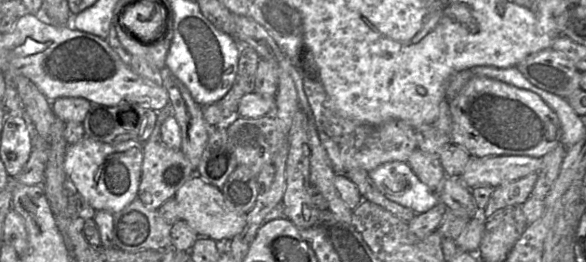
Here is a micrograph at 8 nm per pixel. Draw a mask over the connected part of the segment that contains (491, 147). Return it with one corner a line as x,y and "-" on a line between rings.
473,78
469,80
459,94
449,102
449,109
452,117
452,143
462,147
472,157
488,156
529,156
533,158
543,158
547,153
554,149
561,142
561,125
555,112
535,93
517,88
507,83
490,78

